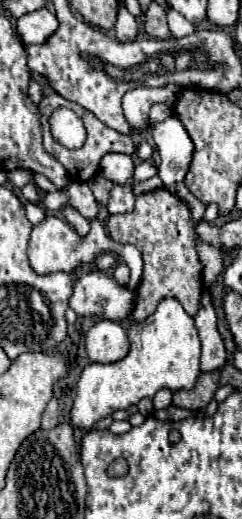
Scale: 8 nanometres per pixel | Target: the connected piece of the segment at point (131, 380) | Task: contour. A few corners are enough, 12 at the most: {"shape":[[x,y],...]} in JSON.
{"shape":[[176,298],[132,324],[130,352],[84,368],[70,412],[90,430],[162,388],[194,388],[200,338]]}

